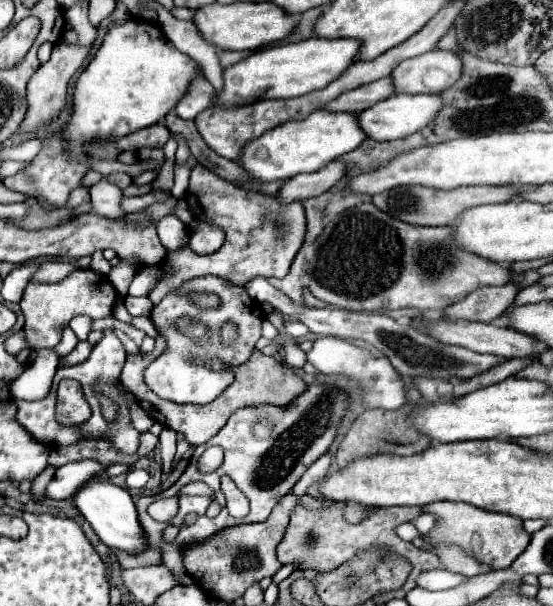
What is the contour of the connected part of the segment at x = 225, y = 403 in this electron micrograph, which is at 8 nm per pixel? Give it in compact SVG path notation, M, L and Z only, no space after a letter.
M156 337L156 347L154 347L152 353L148 353L148 355L128 355L124 369L122 369L122 375L120 375L120 383L124 385L124 389L128 389L138 399L140 407L146 409L150 417L154 417L154 420L164 427L180 433L192 447L210 441L222 429L222 425L226 425L226 421L230 419L230 415L236 409L250 407L250 405L256 405L256 403L288 405L288 403L294 401L296 395L300 395L306 389L306 383L290 367L276 361L274 357L266 357L264 353L254 351L254 355L250 357L248 363L234 367L234 383L216 401L212 401L208 405L176 405L172 401L164 401L158 395L154 395L142 379L144 367L150 365L156 357L160 357L164 349L166 349L164 337Z

